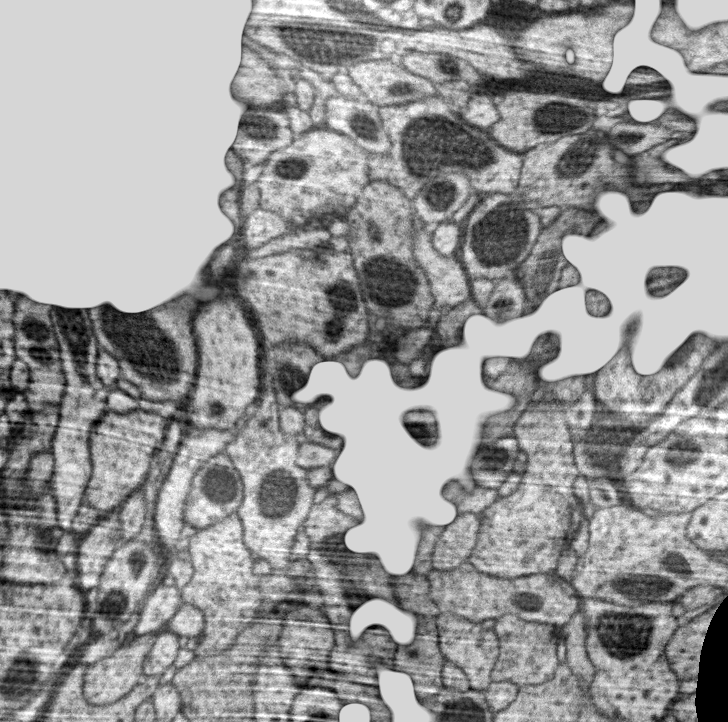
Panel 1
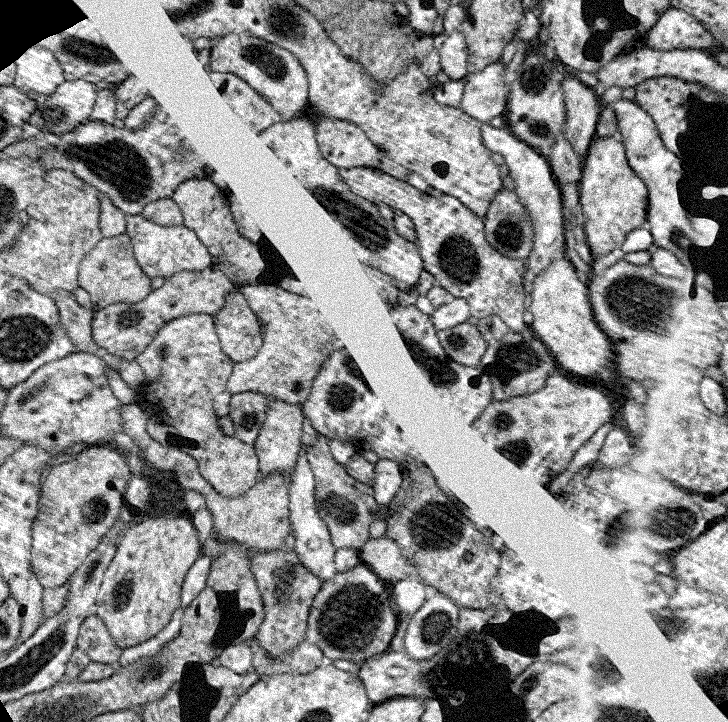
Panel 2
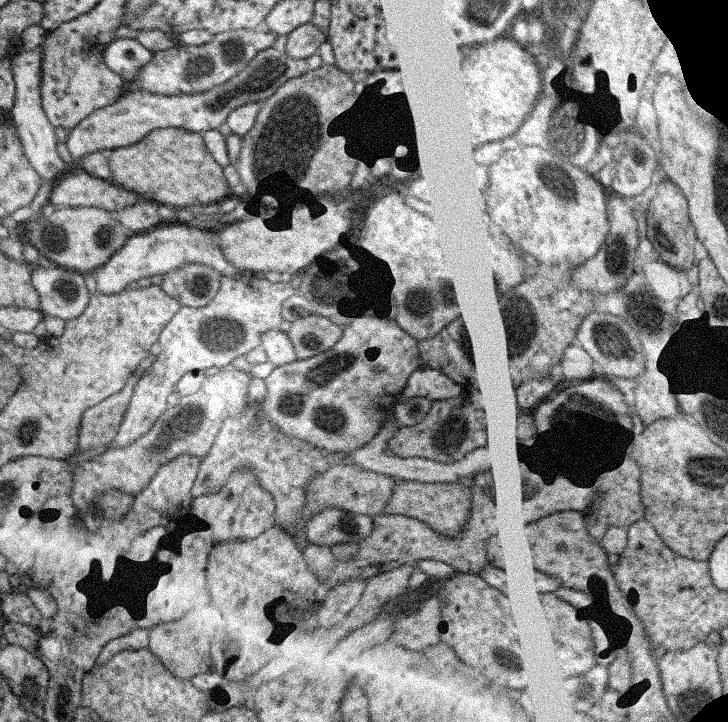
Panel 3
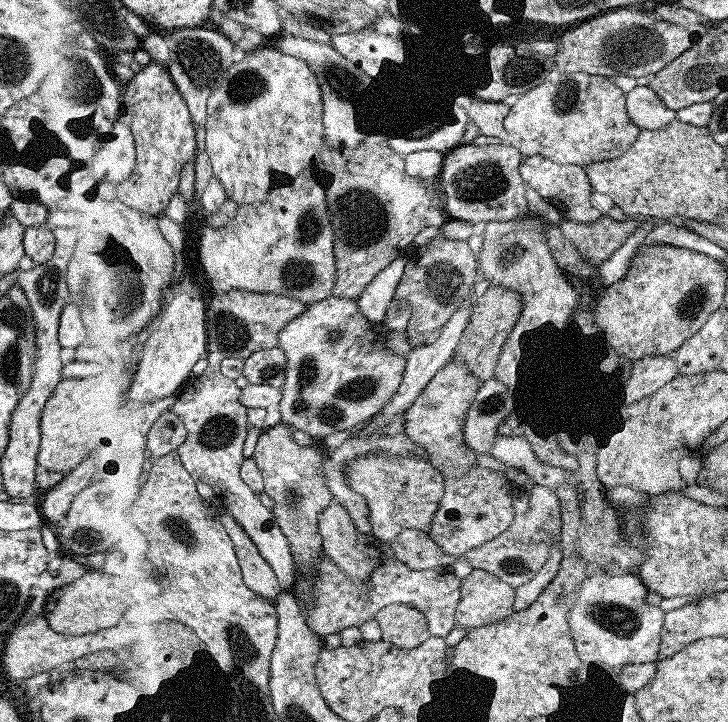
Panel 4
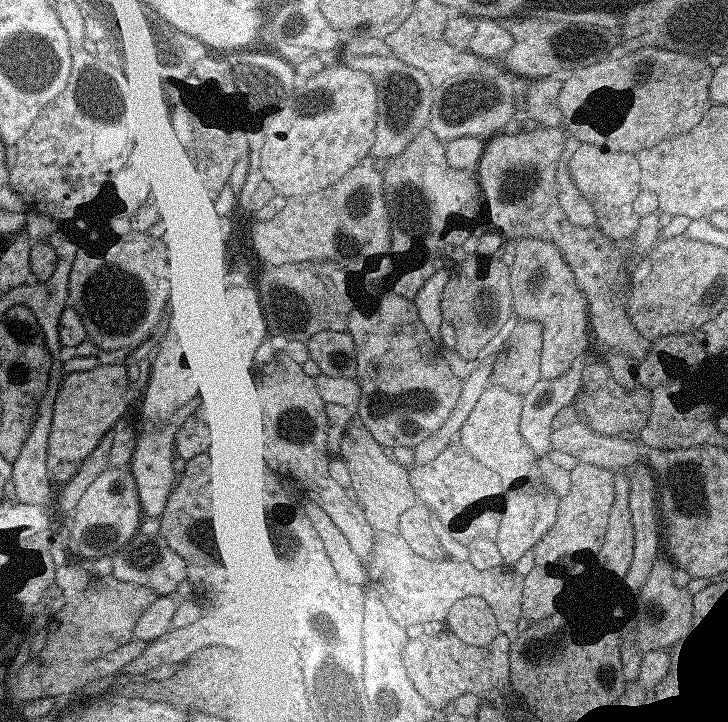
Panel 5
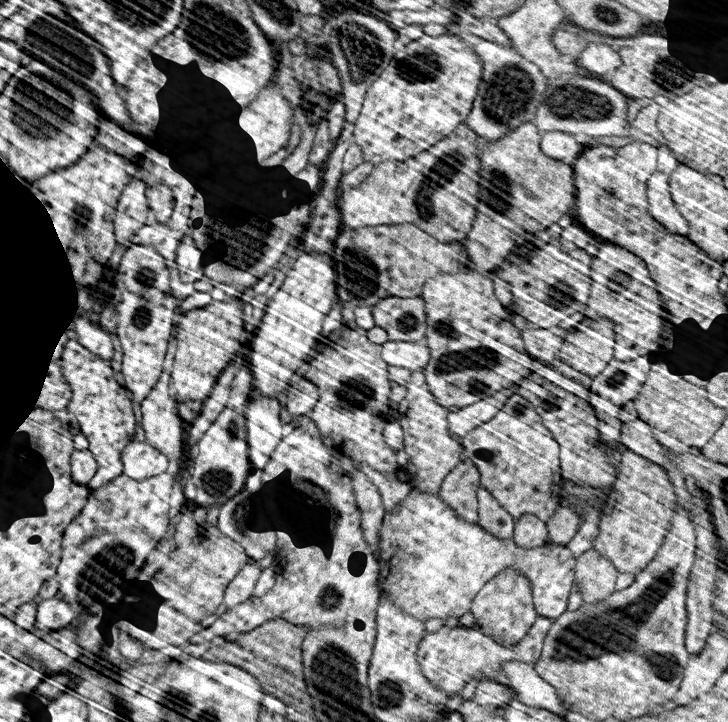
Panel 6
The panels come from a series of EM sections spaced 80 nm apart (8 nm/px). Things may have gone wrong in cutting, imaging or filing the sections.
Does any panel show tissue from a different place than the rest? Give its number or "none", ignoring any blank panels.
none

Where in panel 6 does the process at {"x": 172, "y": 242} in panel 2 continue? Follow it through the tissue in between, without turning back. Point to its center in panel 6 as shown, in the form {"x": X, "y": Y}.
{"x": 428, "y": 564}

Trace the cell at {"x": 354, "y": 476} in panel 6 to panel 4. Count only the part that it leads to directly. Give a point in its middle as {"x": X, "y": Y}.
{"x": 258, "y": 577}

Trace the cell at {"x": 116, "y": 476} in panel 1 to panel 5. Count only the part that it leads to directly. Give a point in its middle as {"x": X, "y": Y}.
{"x": 87, "y": 404}

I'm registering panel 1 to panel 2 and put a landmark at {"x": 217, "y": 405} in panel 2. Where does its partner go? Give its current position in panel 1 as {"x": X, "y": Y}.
{"x": 523, "y": 485}

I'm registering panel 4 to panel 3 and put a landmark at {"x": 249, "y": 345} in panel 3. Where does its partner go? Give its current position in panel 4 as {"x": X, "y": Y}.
{"x": 239, "y": 415}

